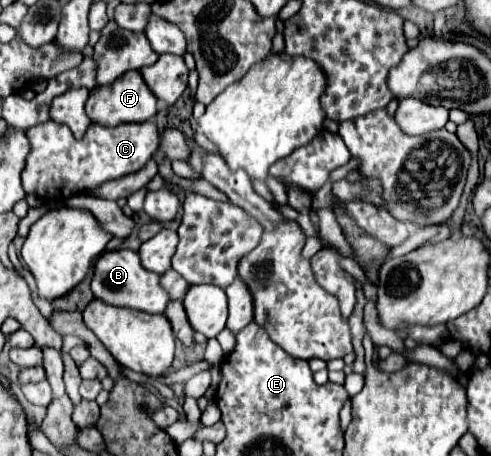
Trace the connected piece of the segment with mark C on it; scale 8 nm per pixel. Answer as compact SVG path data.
M52 119L28 129L32 151L22 171L22 187L26 193L34 193L40 201L62 201L72 195L94 189L106 181L130 175L146 165L158 149L158 129L154 123L120 123L116 127L104 127L92 123L82 139L74 139L72 131L54 123Z

